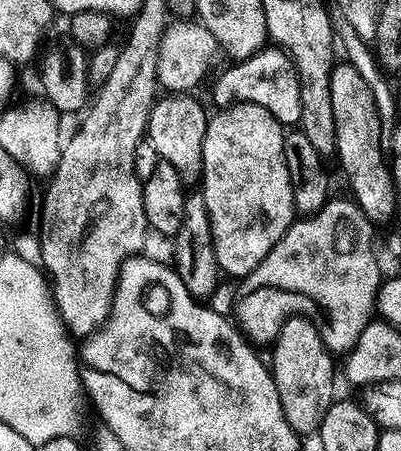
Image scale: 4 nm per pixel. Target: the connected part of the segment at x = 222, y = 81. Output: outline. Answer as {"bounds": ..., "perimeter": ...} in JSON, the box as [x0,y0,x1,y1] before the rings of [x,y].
{"bounds":[215,45,301,125],"perimeter":[[[274,45],[264,46],[262,51],[253,53],[247,59],[230,64],[228,71],[219,75],[215,83],[215,107],[222,109],[235,103],[252,103],[261,105],[261,109],[269,109],[273,117],[284,125],[295,125],[301,117],[301,89],[299,78],[291,58]]]}

